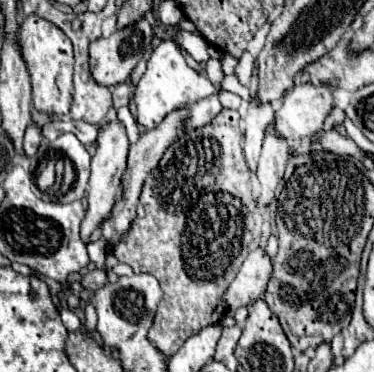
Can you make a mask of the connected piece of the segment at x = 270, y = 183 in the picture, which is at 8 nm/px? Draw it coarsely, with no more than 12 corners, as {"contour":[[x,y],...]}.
{"contour":[[274,129],[262,145],[256,169],[260,205],[274,201],[284,177],[288,143]]}

